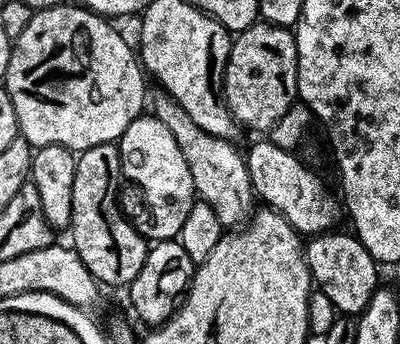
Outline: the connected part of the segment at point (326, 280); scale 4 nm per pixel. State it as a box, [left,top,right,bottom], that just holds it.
[307,231,378,318]

